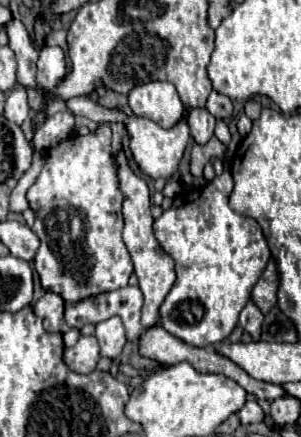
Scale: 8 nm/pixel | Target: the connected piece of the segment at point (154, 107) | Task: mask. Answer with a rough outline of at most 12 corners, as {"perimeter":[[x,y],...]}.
{"perimeter":[[147,82],[129,92],[135,116],[171,128],[183,102],[171,82]]}

